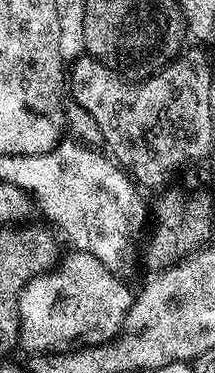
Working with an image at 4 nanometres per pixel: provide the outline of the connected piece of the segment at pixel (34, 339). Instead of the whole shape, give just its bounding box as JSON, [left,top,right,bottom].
[19,250,123,355]

